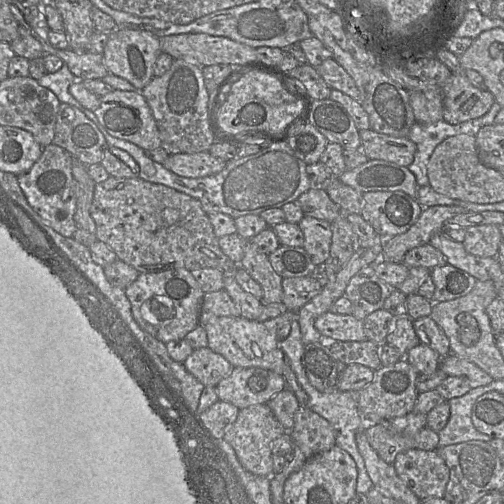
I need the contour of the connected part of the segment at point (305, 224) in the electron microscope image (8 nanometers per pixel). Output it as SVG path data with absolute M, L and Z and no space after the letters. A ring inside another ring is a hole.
M304 216L298 225L304 235L305 251L317 267L323 267L329 257L332 239L331 223Z

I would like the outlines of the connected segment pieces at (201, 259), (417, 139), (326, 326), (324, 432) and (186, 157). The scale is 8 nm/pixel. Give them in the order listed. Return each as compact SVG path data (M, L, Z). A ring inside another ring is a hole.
M110 176L96 183L90 214L96 224L97 240L111 248L118 260L140 273L215 268L224 274L233 274L239 267L219 247L218 238L201 203L169 186L140 177Z
M494 102L483 116L454 125L444 120L431 124L415 122L410 128L408 138L415 143L416 152L408 169L415 175L417 184L429 186L427 163L438 144L444 139L458 134L476 136L481 127L494 123L500 109L502 109L500 104Z
M325 312L315 320L315 328L324 340L357 342L367 340L363 320L352 314Z
M301 406L296 412L294 426L289 433L294 445L301 449L307 459L336 445L332 425L307 406Z
M209 151L171 154L163 163L164 167L181 177L202 178L222 171L225 161L210 154Z

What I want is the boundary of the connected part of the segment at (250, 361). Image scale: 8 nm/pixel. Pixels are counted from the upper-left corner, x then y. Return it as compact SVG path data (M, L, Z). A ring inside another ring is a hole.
M284 311L281 315L264 322L247 320L242 316L223 316L210 319L204 325L208 347L225 357L234 367L261 367L282 374L286 355L280 347L277 329L296 319L296 313Z

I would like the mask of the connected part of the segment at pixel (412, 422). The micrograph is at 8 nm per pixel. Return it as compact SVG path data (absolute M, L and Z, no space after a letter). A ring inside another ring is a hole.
M414 411L389 423L367 424L366 435L372 448L389 464L398 453L416 448L415 435L427 426L427 415Z

